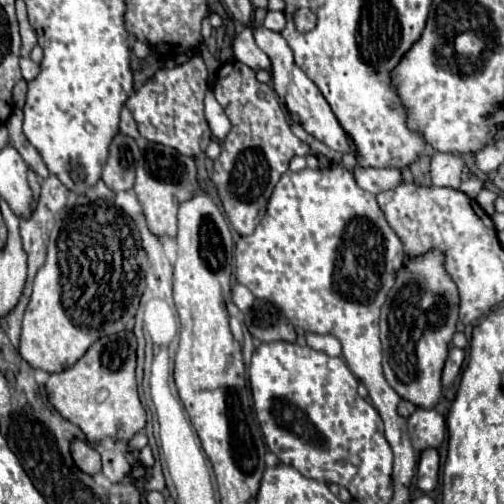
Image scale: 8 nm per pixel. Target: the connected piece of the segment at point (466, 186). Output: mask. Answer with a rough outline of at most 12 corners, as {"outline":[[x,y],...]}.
{"outline":[[476,176],[462,182],[462,190],[468,198],[476,198],[484,182]]}

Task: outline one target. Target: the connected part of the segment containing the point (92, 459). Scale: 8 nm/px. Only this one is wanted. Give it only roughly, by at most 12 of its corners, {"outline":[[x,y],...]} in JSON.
{"outline":[[84,440],[70,444],[76,466],[86,474],[100,472],[100,454]]}

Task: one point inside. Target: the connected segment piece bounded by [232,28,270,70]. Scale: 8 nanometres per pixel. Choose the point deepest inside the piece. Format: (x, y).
(245, 49)

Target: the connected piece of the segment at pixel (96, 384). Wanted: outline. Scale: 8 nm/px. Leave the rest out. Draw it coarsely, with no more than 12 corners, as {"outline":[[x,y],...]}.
{"outline":[[136,336],[98,338],[50,374],[50,404],[88,442],[146,426]]}

